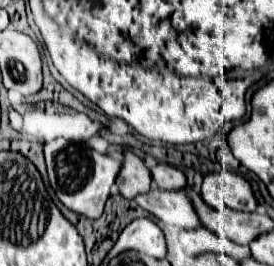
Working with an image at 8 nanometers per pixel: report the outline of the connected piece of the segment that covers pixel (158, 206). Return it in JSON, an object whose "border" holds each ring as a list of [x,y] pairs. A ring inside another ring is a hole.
{"border":[[[150,190],[148,194],[136,196],[136,202],[164,224],[178,226],[182,230],[196,230],[202,226],[184,190]]]}

